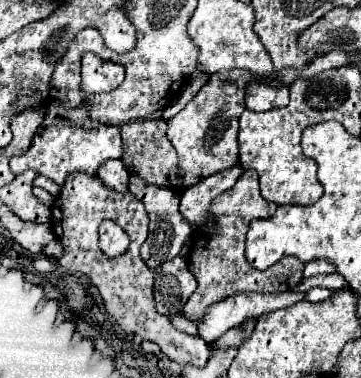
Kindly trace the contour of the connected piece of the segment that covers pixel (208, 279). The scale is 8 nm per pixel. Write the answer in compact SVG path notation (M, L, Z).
M244 173L236 181L234 187L226 189L222 195L212 199L208 217L192 233L192 245L195 249L192 249L192 253L186 259L190 273L198 281L196 291L190 295L190 299L182 311L182 315L188 321L200 321L212 303L224 301L226 297L232 297L238 293L250 293L250 291L284 293L284 291L294 289L302 281L304 263L296 257L292 257L292 259L284 257L284 261L278 261L274 267L268 267L266 271L250 271L250 263L246 261L244 225L248 225L252 219L272 217L276 207L278 207L276 203L270 203L260 195L258 177L244 177Z

